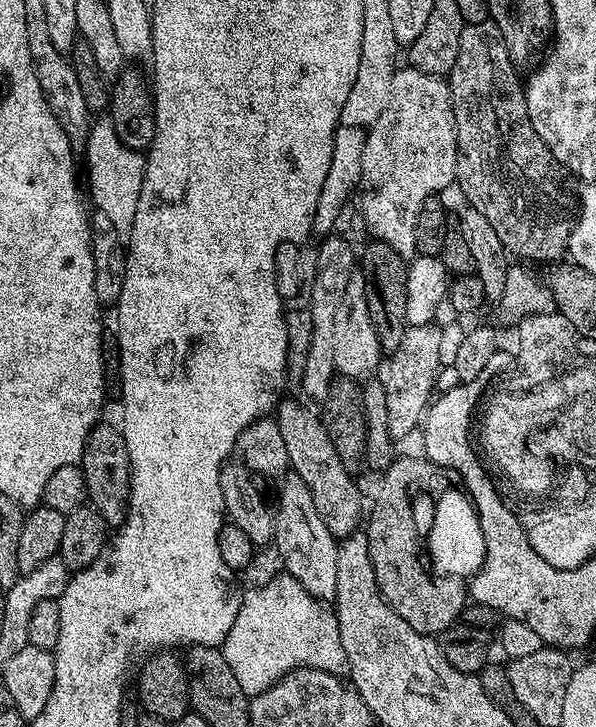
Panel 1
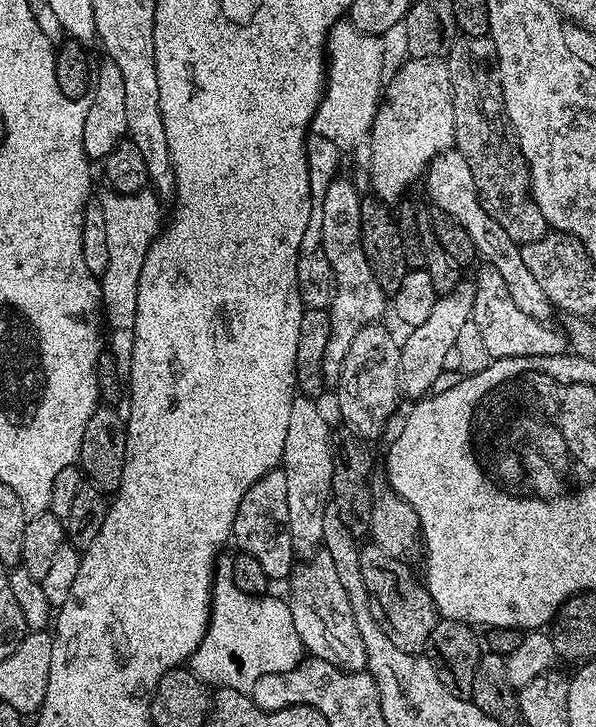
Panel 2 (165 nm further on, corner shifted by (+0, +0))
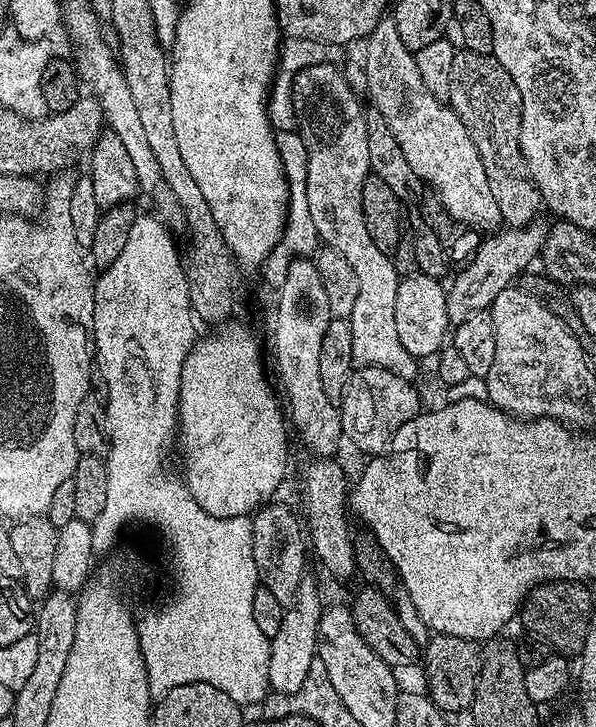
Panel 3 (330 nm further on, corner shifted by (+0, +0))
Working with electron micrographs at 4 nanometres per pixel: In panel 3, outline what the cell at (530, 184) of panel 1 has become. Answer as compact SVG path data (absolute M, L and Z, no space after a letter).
M460 50L454 58L454 70L448 72L446 100L456 111L458 118L462 118L462 126L466 126L474 146L478 146L482 166L486 166L486 178L490 178L490 190L494 190L494 198L498 198L501 221L509 228L521 228L533 223L537 219L536 211L541 211L542 201L540 191L536 189L536 183L532 181L532 175L528 173L528 167L522 158L519 138L522 98L518 94L518 86L514 86L514 78L506 74L495 56Z

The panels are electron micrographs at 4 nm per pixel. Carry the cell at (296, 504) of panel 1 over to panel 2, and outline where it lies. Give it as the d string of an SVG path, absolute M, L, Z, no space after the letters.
M321 550L297 563L286 587L289 588L286 603L294 618L294 630L298 630L298 638L305 649L315 659L330 662L335 668L343 668L346 672L361 671L368 663L366 646L362 646L362 634L358 634L358 622L354 622L354 610L338 578L334 558Z

